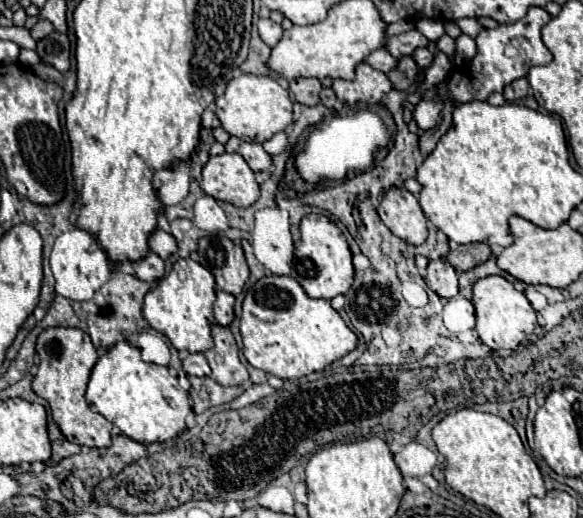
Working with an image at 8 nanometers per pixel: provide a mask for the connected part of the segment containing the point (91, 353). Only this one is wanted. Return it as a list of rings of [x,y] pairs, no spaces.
[[[46,328],[38,336],[36,352],[40,356],[40,364],[38,364],[38,374],[32,380],[32,388],[40,398],[48,400],[52,408],[52,416],[60,426],[62,434],[70,442],[80,446],[90,446],[90,448],[110,446],[112,424],[102,414],[92,412],[84,398],[90,372],[98,362],[98,352],[90,336],[78,328]]]

